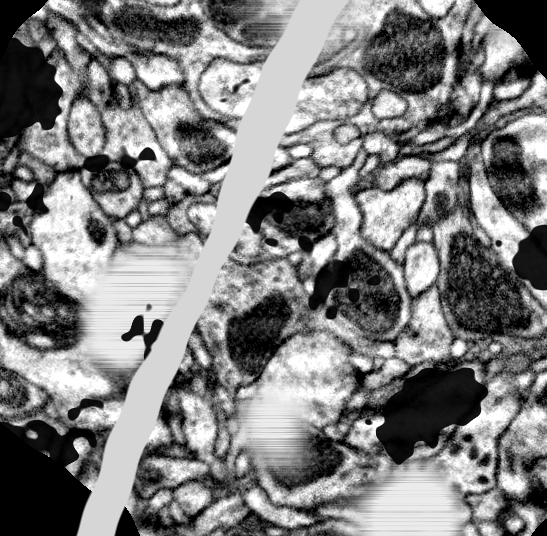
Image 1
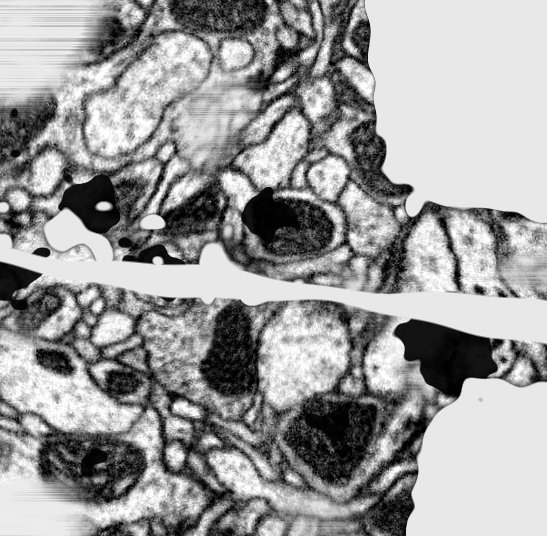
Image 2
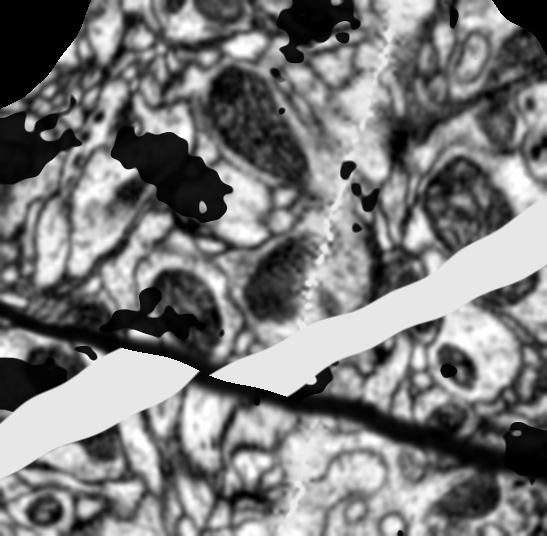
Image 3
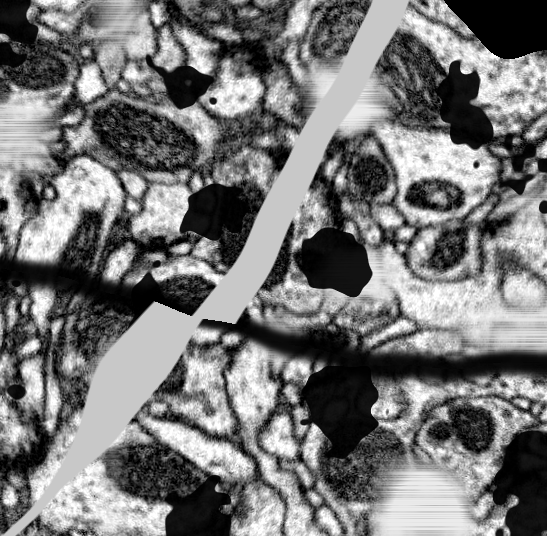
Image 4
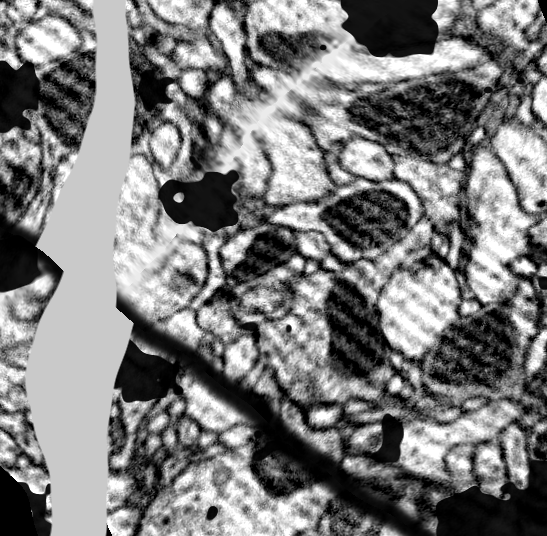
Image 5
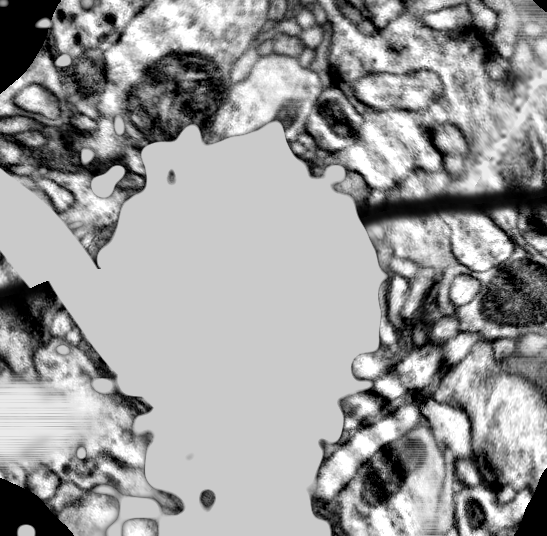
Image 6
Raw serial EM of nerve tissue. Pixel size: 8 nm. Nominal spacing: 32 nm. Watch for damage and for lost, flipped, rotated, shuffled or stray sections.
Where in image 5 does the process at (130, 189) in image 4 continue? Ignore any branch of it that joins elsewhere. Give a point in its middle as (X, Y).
(467, 307)

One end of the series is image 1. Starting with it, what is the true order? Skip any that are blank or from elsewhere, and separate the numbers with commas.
1, 2, 5, 6, 3, 4

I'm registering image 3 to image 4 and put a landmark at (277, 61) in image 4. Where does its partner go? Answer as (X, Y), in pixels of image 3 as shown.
(407, 171)

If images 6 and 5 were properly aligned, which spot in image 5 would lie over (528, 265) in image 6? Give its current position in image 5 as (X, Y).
(61, 131)

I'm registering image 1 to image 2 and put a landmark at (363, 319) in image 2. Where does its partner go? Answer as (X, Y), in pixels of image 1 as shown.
(371, 397)

